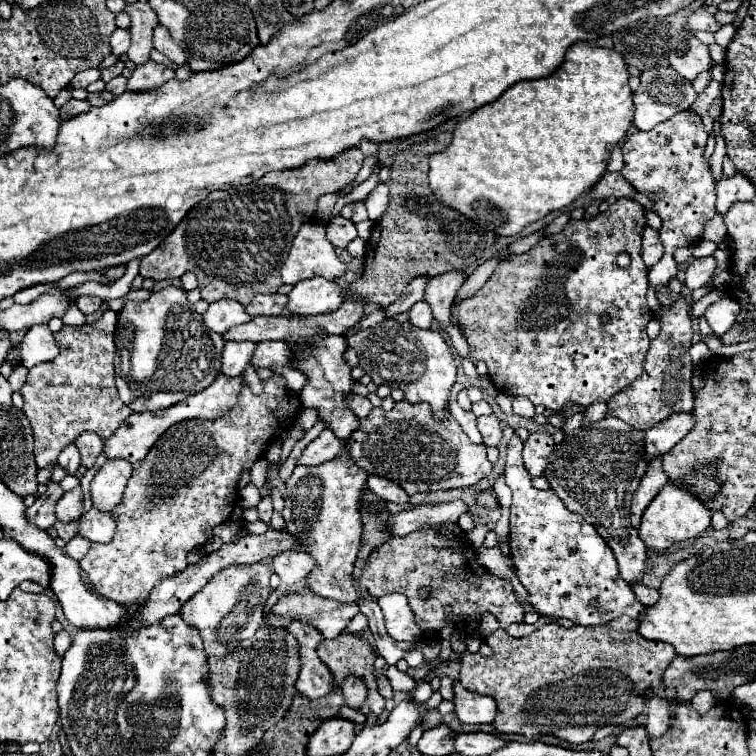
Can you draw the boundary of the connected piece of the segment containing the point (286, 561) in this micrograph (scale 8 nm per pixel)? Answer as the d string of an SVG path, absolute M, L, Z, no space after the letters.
M285 551L273 557L273 571L281 577L281 585L277 593L271 593L265 603L264 620L268 624L271 608L281 595L285 593L299 593L305 589L305 577L313 569L313 559L303 551Z

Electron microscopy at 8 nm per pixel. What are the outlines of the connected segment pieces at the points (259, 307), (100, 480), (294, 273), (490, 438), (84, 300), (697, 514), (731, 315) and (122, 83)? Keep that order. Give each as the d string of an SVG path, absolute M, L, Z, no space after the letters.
M257 295L253 297L251 305L245 307L245 311L255 317L255 315L289 315L289 311L285 309L287 303L287 295Z
M107 459L91 481L93 507L111 513L121 501L123 489L131 477L133 465L127 459Z
M309 221L307 225L303 225L303 227L299 229L297 237L293 239L289 257L287 257L287 261L283 263L283 267L281 267L281 277L283 277L283 283L295 285L297 281L311 279L311 277L325 277L325 279L333 281L335 277L341 277L345 271L362 273L363 259L354 258L348 266L345 263L341 263L339 257L335 255L333 245L331 245L331 243L327 241L327 237L325 237L325 227L323 227L321 223L317 223L317 221Z
M489 415L489 417L477 417L477 427L483 435L483 445L495 445L501 441L501 427L499 427L499 419L497 415Z
M85 295L85 297L79 297L79 299L77 299L77 307L79 307L81 313L85 313L85 315L97 313L97 311L99 311L99 305L101 305L101 299L99 299L99 297Z
M669 483L657 493L657 497L645 509L645 513L641 517L641 525L639 525L639 535L649 549L665 551L673 543L681 543L691 537L697 537L709 525L711 525L711 511L705 507L705 503L701 499L697 499L695 495L691 495L689 491Z
M727 295L727 297L723 297L717 303L713 303L713 305L707 307L705 319L711 325L711 329L715 331L715 335L721 337L723 333L727 333L733 327L739 311L741 311L739 303L733 297Z
M123 75L113 77L113 79L105 85L105 89L107 89L107 91L111 91L113 95L121 95L121 93L125 93L125 89L127 89L127 79L125 79Z

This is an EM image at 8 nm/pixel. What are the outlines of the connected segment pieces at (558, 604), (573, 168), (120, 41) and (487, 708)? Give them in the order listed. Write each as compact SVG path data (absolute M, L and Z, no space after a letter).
M513 435L505 463L505 479L513 491L509 555L517 577L531 595L533 609L539 615L565 617L577 625L607 623L619 615L629 615L631 619L645 617L645 605L621 581L617 561L605 539L579 513L569 511L553 489L539 491L531 485L521 451L523 443Z
M585 41L575 43L555 73L545 79L515 83L499 99L475 109L455 125L451 145L445 151L429 155L431 191L439 203L459 211L495 235L517 235L527 223L567 207L581 193L597 185L597 179L607 169L611 149L631 127L633 105L627 81L629 73L617 51L591 47Z
M115 29L115 33L111 35L111 49L113 49L113 53L119 57L119 55L127 53L129 45L131 45L129 29Z
M455 683L455 713L463 723L491 723L497 717L497 703L493 697L479 695Z

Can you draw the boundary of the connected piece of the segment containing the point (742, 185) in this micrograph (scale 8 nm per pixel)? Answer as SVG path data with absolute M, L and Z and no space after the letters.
M739 171L733 177L721 177L717 181L717 213L725 213L733 201L749 201L753 197L755 183Z

